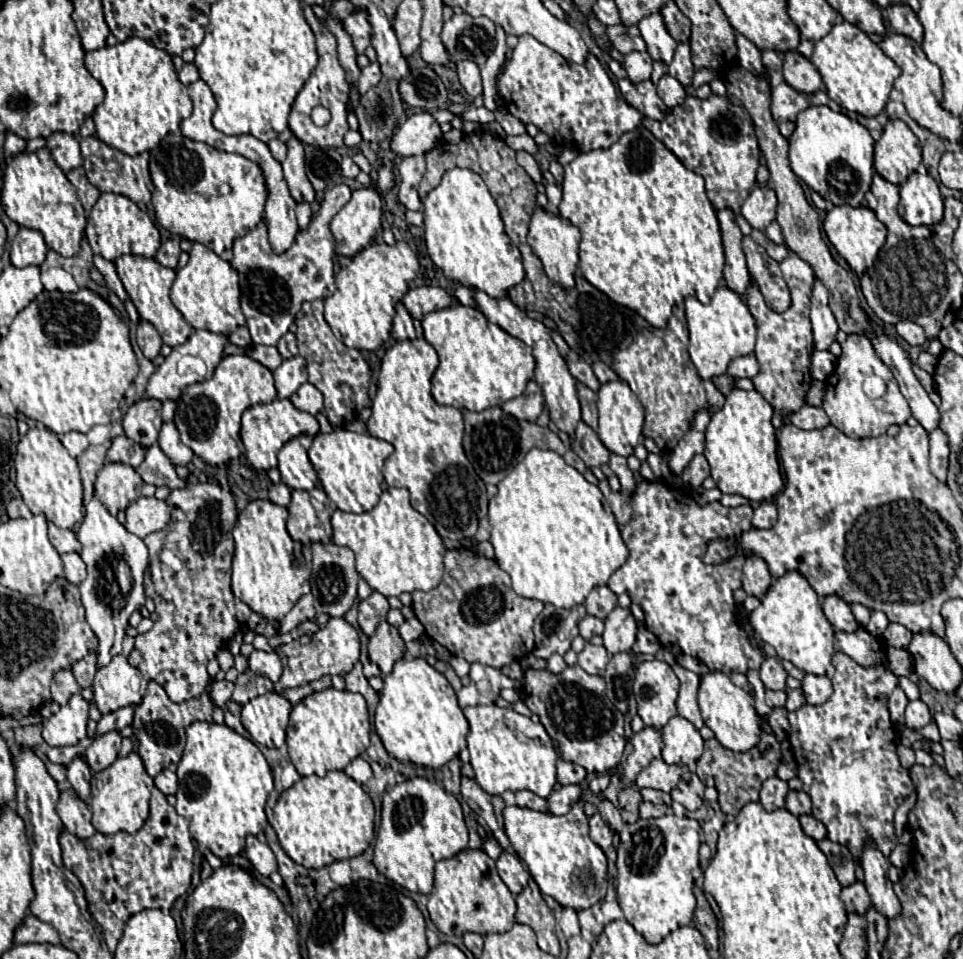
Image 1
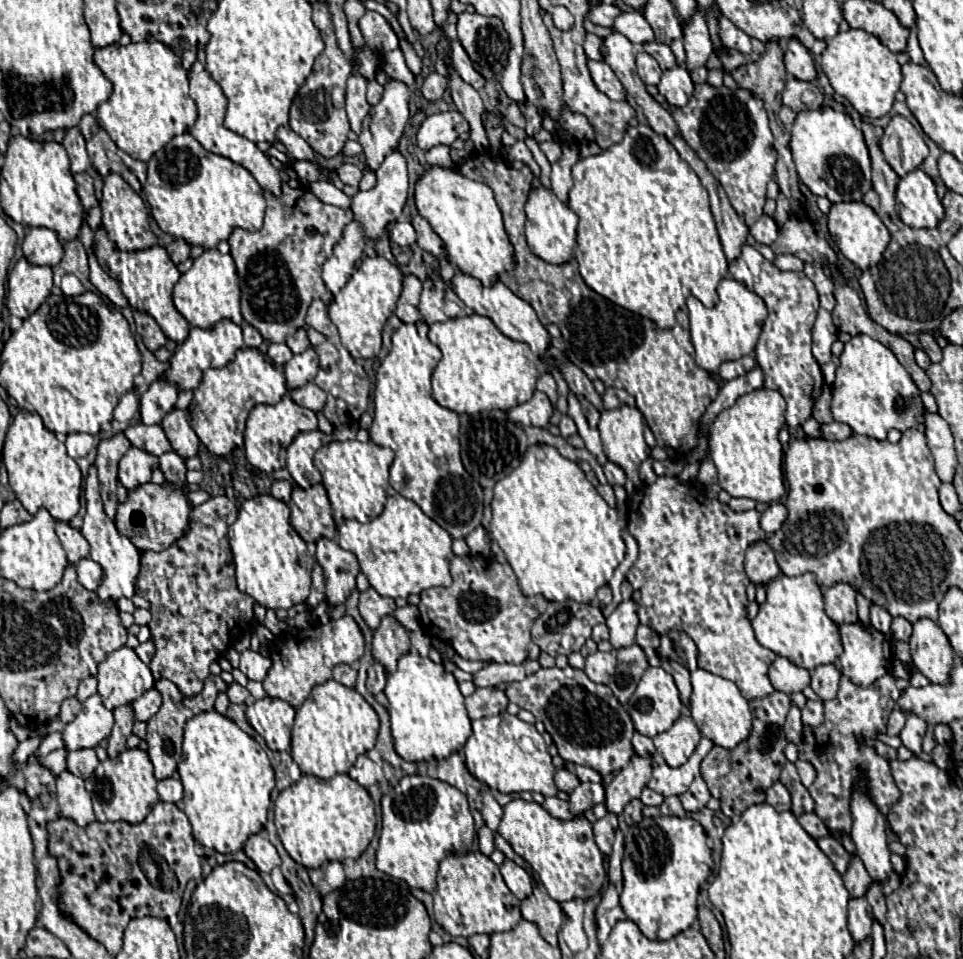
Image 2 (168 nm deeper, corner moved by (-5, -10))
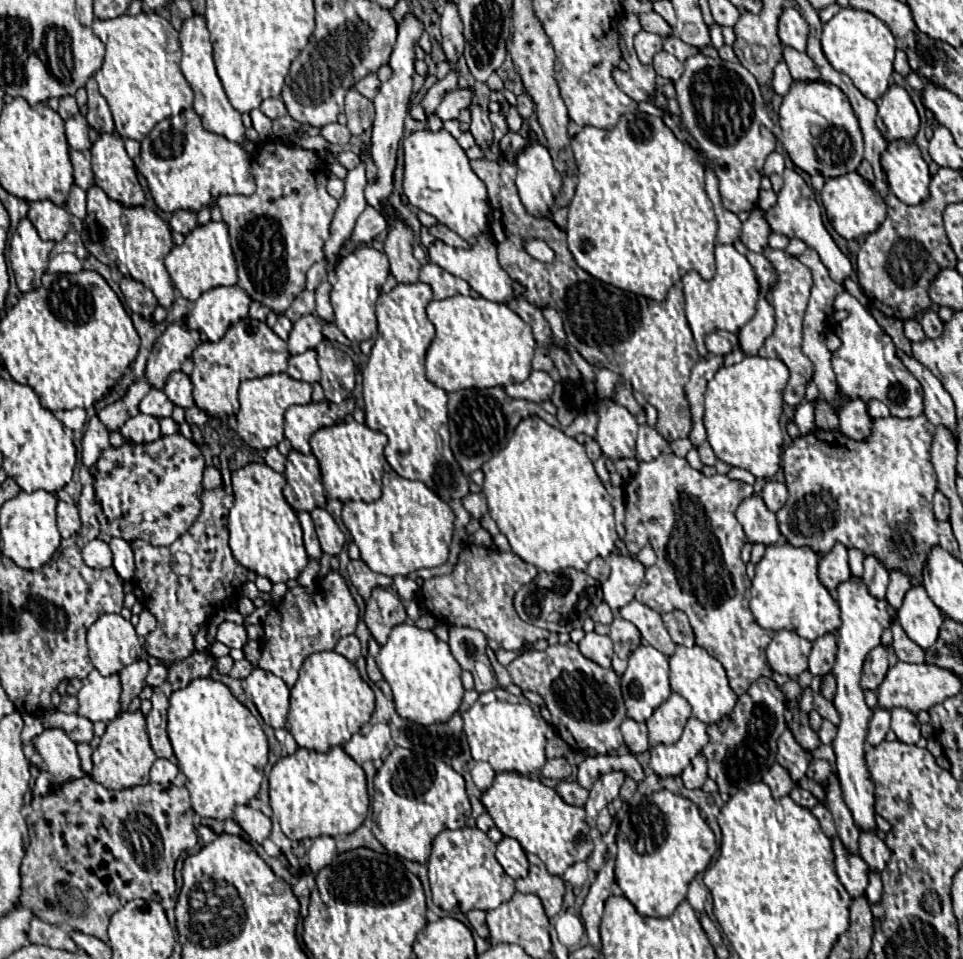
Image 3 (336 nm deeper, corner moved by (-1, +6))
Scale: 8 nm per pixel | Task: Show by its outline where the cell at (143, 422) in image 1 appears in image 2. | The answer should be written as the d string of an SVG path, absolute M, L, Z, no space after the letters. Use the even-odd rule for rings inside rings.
M164 378L156 380L142 396L140 396L140 422L154 426L162 424L164 416L174 408L178 396L178 388L166 382Z

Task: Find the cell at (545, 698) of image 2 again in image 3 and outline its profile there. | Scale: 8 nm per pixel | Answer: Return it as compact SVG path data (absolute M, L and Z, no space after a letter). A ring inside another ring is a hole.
M568 642L548 646L546 650L536 650L528 644L506 670L516 686L538 692L544 698L552 714L552 724L568 746L574 750L592 750L596 754L618 750L622 744L620 724L626 718L626 708L620 694L620 678L612 668L606 670L584 658L578 644Z

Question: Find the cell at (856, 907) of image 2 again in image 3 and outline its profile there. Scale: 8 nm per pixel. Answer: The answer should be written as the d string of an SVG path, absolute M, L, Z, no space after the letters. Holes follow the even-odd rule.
M838 836L832 838L832 850L834 850L834 866L840 882L844 884L844 888L852 898L862 896L868 884L868 876L866 876L868 864L860 858L860 854L848 852Z

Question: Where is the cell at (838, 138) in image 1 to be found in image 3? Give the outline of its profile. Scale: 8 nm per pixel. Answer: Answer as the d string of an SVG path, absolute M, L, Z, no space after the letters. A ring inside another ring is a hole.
M794 80L788 94L782 96L778 110L778 124L782 128L782 144L792 162L808 174L822 174L824 178L854 172L864 158L864 142L858 118L846 94L826 82Z

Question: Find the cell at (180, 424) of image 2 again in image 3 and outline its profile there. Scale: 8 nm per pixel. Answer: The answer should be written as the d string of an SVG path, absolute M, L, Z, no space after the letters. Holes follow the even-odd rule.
M172 372L166 380L166 386L164 386L164 392L170 396L170 400L176 404L176 406L182 406L182 408L190 408L194 406L194 398L192 398L192 382L190 382L190 376L186 376L184 372Z

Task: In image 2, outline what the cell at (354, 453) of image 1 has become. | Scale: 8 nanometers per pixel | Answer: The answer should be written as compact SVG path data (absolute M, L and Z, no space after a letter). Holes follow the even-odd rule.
M330 442L322 446L314 454L314 464L322 474L322 484L328 492L332 504L333 516L336 518L354 519L358 522L374 520L386 504L388 490L388 468L394 460L394 452L390 448L382 448L374 442Z

